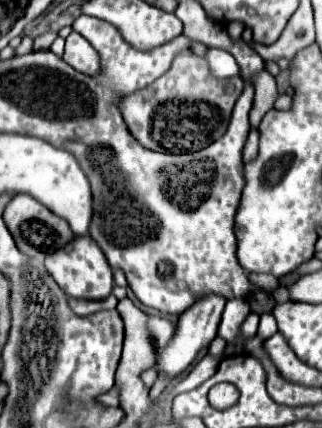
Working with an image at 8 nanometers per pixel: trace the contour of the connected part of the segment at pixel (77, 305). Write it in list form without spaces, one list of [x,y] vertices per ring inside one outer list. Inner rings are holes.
[[[110,294],[106,300],[78,300],[78,298],[70,298],[70,308],[78,314],[78,316],[88,316],[100,310],[110,310],[114,308],[114,294]]]

